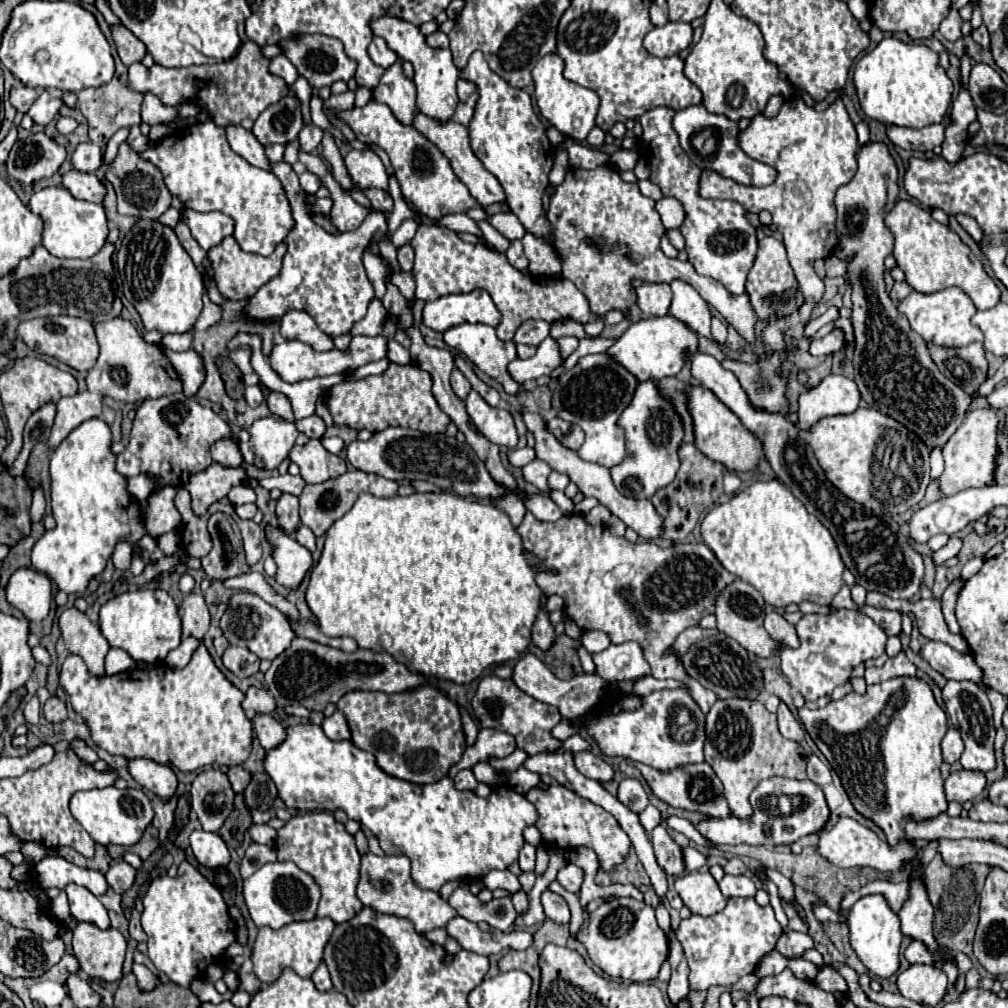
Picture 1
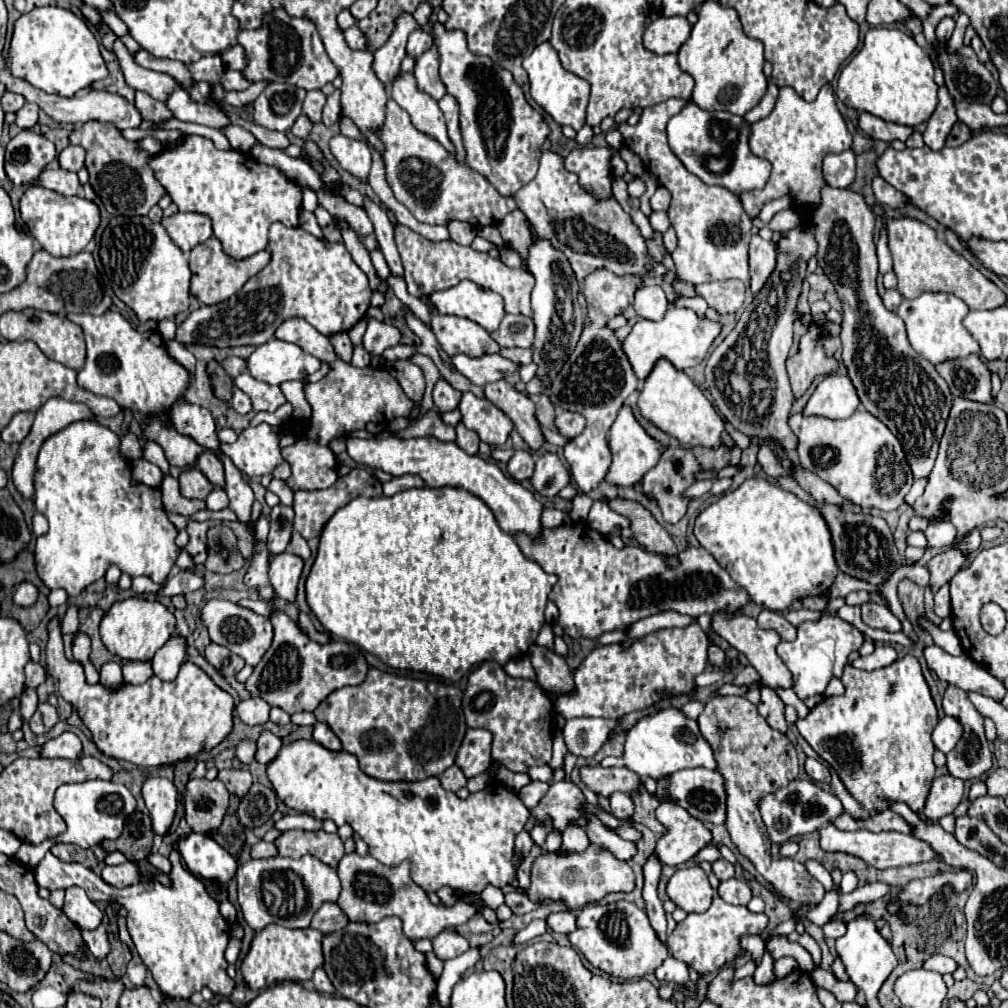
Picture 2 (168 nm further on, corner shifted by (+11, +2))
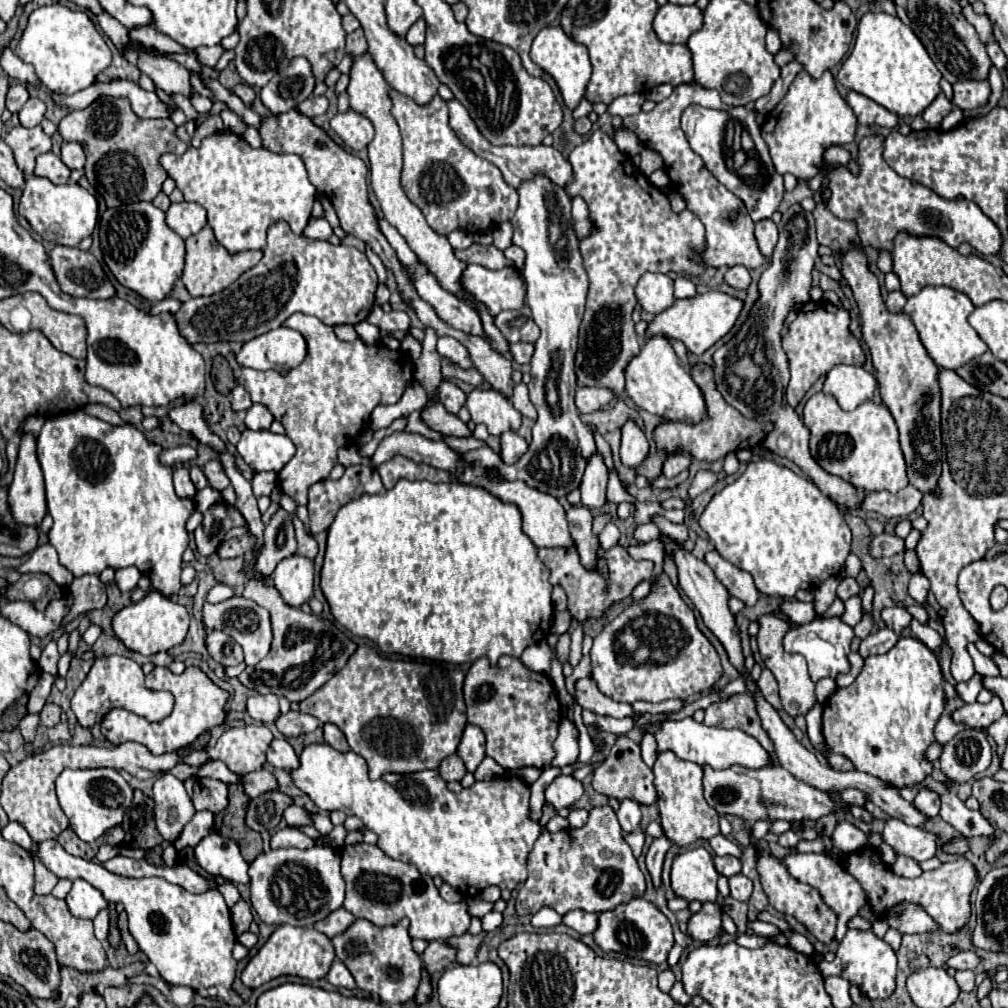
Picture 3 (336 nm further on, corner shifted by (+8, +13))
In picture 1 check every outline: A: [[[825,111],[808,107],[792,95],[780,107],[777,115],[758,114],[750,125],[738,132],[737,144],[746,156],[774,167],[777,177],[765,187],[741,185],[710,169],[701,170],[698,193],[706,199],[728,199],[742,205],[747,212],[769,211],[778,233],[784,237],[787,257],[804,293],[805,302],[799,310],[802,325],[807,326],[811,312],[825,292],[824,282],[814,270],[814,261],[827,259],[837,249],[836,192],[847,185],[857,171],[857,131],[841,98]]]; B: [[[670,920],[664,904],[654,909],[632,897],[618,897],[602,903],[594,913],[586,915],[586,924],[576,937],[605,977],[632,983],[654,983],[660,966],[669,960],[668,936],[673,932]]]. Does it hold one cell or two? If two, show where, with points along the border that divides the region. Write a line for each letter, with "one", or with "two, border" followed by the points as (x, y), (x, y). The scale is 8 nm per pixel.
A: one
B: two, border (655, 909), (654, 915), (657, 924), (667, 936)

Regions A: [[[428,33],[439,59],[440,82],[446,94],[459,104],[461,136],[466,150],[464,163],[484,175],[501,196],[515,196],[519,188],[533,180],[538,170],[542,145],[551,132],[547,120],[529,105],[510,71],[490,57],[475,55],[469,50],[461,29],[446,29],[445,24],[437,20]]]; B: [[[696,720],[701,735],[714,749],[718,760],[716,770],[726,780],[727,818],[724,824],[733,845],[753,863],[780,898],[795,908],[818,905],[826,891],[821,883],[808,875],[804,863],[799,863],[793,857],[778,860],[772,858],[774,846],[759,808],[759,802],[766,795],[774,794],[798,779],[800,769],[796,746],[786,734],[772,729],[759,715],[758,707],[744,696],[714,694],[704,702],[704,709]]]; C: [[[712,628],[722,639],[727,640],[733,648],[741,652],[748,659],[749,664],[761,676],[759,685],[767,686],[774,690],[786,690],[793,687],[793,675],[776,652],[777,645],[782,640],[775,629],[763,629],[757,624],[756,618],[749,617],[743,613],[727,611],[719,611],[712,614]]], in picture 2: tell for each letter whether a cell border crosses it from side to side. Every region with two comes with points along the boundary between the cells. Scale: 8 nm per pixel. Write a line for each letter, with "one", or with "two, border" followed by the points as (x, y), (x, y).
A: one
B: one
C: one

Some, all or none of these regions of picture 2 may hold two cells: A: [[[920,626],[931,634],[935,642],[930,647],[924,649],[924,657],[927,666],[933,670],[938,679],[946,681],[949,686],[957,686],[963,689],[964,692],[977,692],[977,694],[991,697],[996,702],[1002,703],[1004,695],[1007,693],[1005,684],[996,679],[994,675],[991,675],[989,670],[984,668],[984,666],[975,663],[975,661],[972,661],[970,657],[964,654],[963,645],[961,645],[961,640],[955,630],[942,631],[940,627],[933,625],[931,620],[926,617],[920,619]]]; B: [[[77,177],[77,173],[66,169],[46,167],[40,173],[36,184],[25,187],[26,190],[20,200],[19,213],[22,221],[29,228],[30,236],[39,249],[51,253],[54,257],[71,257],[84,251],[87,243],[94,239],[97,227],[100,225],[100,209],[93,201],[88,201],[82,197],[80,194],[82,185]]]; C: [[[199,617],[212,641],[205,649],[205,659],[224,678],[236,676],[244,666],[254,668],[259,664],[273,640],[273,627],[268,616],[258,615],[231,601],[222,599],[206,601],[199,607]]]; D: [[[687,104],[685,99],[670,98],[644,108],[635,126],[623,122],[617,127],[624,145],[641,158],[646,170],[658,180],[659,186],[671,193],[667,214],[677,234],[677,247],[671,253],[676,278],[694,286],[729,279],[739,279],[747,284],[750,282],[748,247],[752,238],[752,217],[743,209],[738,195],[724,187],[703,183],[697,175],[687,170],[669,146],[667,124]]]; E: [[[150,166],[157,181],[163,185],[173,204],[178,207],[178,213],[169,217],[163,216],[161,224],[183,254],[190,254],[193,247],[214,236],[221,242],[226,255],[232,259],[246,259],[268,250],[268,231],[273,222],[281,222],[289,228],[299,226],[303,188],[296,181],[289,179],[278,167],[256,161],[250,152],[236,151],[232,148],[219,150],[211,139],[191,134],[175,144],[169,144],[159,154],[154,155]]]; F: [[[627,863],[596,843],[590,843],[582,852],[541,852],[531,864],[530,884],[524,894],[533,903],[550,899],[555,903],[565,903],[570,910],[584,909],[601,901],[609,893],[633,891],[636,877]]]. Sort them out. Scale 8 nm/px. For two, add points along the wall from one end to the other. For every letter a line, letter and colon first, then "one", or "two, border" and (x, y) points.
A: two, border (934, 644), (950, 654), (964, 654)
B: two, border (37, 184), (41, 184), (60, 194), (79, 194)
C: two, border (211, 642), (217, 642), (226, 646), (237, 654), (246, 665)
D: one
E: two, border (178, 212), (191, 211), (204, 214), (210, 220), (213, 235)
F: one

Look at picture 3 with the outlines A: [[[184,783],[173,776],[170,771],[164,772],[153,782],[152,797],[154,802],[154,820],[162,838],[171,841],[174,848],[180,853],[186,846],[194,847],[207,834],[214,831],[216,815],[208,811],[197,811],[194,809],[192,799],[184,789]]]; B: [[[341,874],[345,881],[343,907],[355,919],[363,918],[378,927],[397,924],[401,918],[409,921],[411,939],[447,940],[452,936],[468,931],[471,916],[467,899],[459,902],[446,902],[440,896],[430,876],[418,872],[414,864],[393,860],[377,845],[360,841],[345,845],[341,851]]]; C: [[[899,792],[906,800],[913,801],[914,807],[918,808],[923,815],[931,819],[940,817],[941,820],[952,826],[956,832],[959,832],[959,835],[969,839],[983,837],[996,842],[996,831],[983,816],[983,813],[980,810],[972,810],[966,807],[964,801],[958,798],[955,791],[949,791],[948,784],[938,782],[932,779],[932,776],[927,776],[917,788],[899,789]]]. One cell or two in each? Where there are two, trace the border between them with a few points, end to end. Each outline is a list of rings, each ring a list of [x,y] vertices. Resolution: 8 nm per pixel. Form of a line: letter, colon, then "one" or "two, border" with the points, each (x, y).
A: two, border (196, 810), (183, 826), (172, 842)
B: one
C: two, border (913, 800), (912, 798), (923, 786), (933, 789), (940, 796), (939, 816)

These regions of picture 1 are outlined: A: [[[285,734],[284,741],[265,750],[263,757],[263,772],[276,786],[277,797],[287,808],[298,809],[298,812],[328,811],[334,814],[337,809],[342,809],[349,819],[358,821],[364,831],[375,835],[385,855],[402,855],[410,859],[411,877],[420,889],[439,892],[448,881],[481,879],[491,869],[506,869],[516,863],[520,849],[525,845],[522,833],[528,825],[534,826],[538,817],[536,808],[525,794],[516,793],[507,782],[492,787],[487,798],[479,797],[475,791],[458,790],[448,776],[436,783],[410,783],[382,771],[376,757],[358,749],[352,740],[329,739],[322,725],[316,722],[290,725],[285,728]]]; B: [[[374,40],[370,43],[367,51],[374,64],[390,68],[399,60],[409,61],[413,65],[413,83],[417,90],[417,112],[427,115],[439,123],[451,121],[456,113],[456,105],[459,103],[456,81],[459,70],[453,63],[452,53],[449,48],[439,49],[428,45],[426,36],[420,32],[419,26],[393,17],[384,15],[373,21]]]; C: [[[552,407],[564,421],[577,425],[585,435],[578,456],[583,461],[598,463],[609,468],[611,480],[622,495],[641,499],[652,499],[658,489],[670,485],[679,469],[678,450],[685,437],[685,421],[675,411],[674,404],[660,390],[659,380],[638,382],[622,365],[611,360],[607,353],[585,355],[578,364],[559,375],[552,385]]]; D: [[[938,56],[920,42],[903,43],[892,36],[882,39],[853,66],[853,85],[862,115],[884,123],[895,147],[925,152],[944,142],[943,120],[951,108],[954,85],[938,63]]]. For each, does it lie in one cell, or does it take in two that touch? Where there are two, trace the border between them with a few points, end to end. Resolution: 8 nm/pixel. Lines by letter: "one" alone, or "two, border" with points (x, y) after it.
A: one
B: two, border (374, 36), (379, 36), (399, 59)
C: two, border (638, 382), (616, 422), (624, 434), (625, 455), (609, 468)
D: two, border (942, 123), (928, 124), (920, 128), (910, 128), (896, 124), (887, 126)

